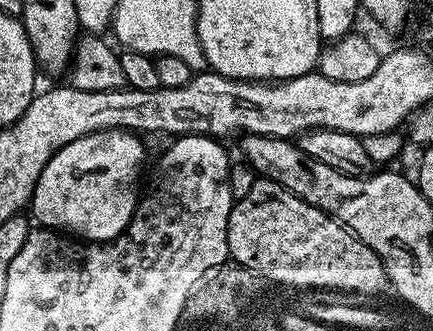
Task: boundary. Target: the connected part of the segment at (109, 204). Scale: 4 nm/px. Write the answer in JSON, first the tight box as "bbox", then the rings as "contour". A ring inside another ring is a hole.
{"bbox":[32,130,146,242],"contour":[[[103,130],[93,132],[76,142],[68,142],[40,174],[36,182],[32,209],[33,219],[43,228],[57,230],[69,234],[82,242],[101,242],[115,240],[130,224],[140,199],[138,175],[142,172],[142,159],[146,156],[146,148],[135,133],[125,130]]]}

